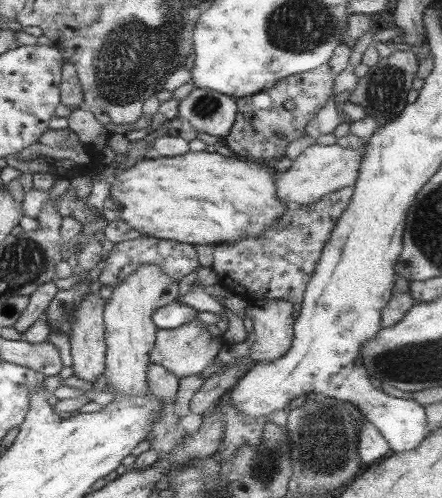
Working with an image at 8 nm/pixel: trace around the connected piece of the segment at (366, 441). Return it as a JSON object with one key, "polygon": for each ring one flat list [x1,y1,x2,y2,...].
{"polygon":[[362,422,358,434,360,434,358,454,360,455,361,463,364,467,372,466,382,461,392,452,388,441,372,423]]}

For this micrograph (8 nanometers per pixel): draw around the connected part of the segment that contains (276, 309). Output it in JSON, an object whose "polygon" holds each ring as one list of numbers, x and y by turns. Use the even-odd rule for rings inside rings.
{"polygon":[[270,300,251,303,245,314,254,322,254,332,247,336,249,346,230,346,232,350,250,350,248,357,256,364,282,358,292,346,294,317,292,302]]}

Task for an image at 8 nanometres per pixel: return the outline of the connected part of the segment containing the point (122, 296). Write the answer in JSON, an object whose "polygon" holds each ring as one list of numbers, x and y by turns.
{"polygon":[[143,265,137,273,129,276,116,288,109,299,106,311,107,342,109,353,107,354,107,371,110,390,115,390,117,396,138,396,149,394,149,354,152,352,157,341,157,324,153,322,153,314,163,306,174,302,178,297,178,280,166,275,161,267]]}

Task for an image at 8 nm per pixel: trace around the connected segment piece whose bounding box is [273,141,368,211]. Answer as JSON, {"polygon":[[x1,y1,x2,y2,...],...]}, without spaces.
{"polygon":[[368,141,356,150,334,142,324,145,316,142,308,146,285,172,273,170,281,202,285,203,288,210,297,210,321,201,328,194,353,186,357,183,367,145]]}

